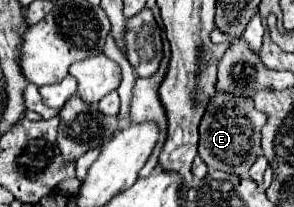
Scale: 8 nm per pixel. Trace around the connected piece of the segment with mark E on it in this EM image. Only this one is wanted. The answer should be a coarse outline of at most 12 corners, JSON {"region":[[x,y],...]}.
{"region":[[215,93],[199,125],[209,169],[247,177],[267,113]]}

